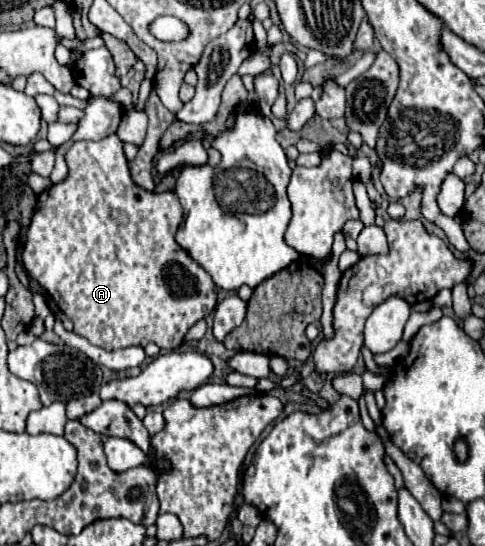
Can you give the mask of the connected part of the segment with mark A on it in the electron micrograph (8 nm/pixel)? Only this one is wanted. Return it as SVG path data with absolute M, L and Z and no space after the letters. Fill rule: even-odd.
M110 134L110 136L106 136L102 140L96 140L96 142L76 142L66 152L66 162L68 162L66 180L50 186L48 190L44 190L38 196L38 204L34 208L34 216L32 216L32 222L30 222L30 228L28 228L26 246L24 246L24 252L22 252L22 262L24 262L26 272L34 280L38 280L40 286L46 288L46 292L56 300L58 308L74 322L74 332L88 338L88 342L92 342L92 338L100 338L98 346L102 346L106 350L120 350L120 348L134 346L134 344L146 346L148 342L156 342L164 350L178 350L182 346L184 336L190 330L190 326L194 326L198 320L208 316L216 306L216 286L214 286L212 278L174 240L174 234L176 234L176 230L178 230L178 226L184 218L184 210L182 210L180 200L176 198L174 192L160 192L160 194L158 192L148 192L148 190L144 190L144 188L140 188L132 182L130 172L128 172L128 162L126 162L126 156L124 156L124 142L116 134ZM102 326L112 326L114 334L108 342L102 340Z

